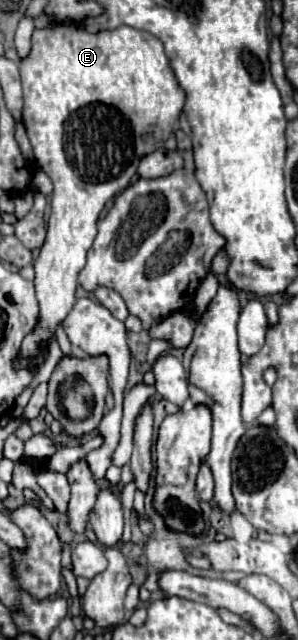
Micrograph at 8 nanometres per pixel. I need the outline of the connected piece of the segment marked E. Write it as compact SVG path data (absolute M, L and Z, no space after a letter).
M55 25L35 29L31 43L29 57L19 61L23 83L23 125L39 169L53 181L53 211L47 225L45 245L33 263L41 319L35 331L23 341L21 351L25 355L35 355L41 341L51 341L55 337L55 327L65 319L75 303L75 289L79 285L77 275L85 267L85 255L95 241L97 221L105 203L133 181L137 165L145 155L163 147L185 105L183 89L171 75L163 43L147 31L119 25L111 31L87 33L77 25Z

